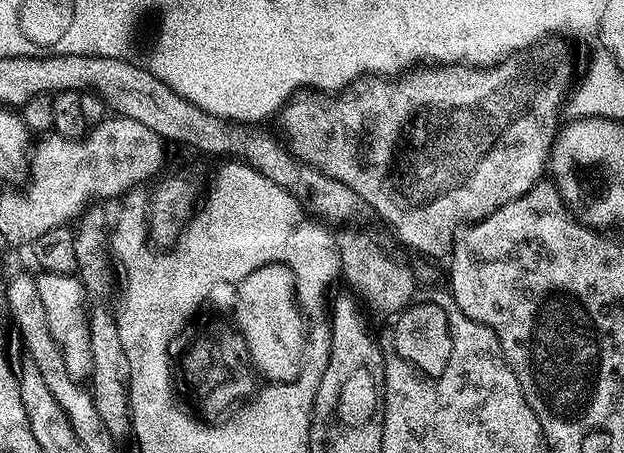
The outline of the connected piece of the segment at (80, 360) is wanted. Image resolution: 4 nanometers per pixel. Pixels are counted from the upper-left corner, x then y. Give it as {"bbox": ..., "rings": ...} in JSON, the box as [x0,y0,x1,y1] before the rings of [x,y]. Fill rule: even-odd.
{"bbox":[37,272,93,382],"rings":[[[42,272],[37,277],[37,286],[39,287],[39,299],[43,303],[43,311],[47,311],[47,327],[51,327],[51,339],[59,347],[63,355],[63,364],[67,366],[67,375],[71,375],[74,381],[84,382],[93,373],[93,359],[91,357],[91,331],[89,330],[89,310],[90,302],[87,300],[85,285],[80,276],[67,274],[55,274]]]}

